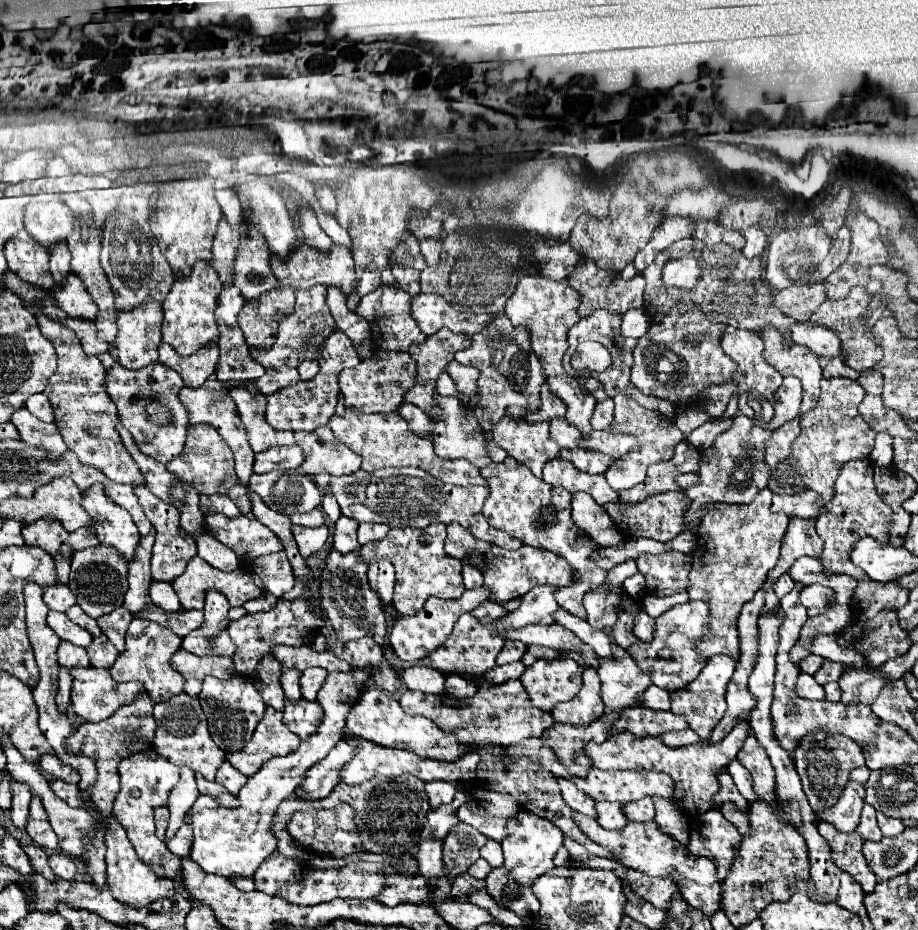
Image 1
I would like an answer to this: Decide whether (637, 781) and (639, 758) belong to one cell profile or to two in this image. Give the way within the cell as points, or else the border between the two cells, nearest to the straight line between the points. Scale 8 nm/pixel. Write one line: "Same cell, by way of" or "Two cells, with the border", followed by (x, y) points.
Two cells, with the border (594, 767), (606, 771), (640, 770), (664, 772), (665, 774), (668, 774), (671, 777), (672, 783), (674, 784), (673, 799)

